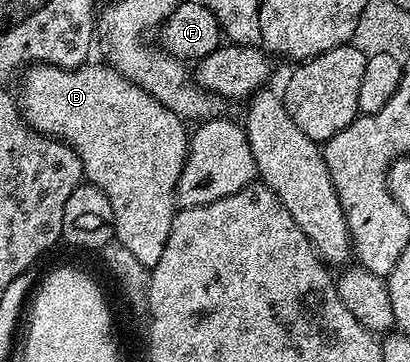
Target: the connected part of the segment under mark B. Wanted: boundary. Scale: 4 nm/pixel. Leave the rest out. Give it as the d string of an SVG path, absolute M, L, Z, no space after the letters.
M50 64L28 65L21 74L23 87L17 93L19 113L32 130L56 138L77 152L83 165L84 179L109 196L115 221L114 241L129 248L144 268L150 268L161 260L161 252L165 252L165 240L169 240L169 228L177 213L175 185L187 159L189 126L118 70L107 64L91 65L84 64L76 70Z

